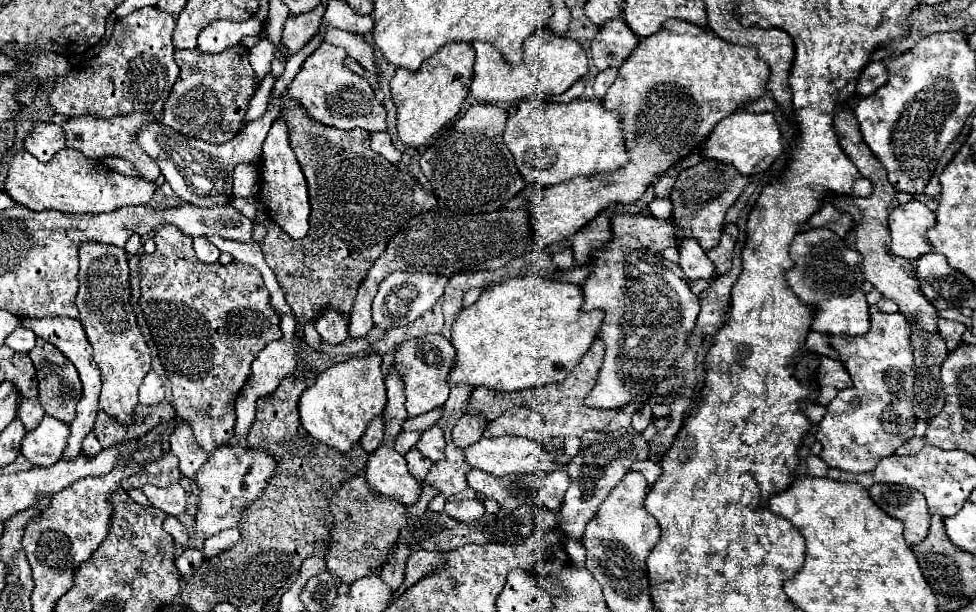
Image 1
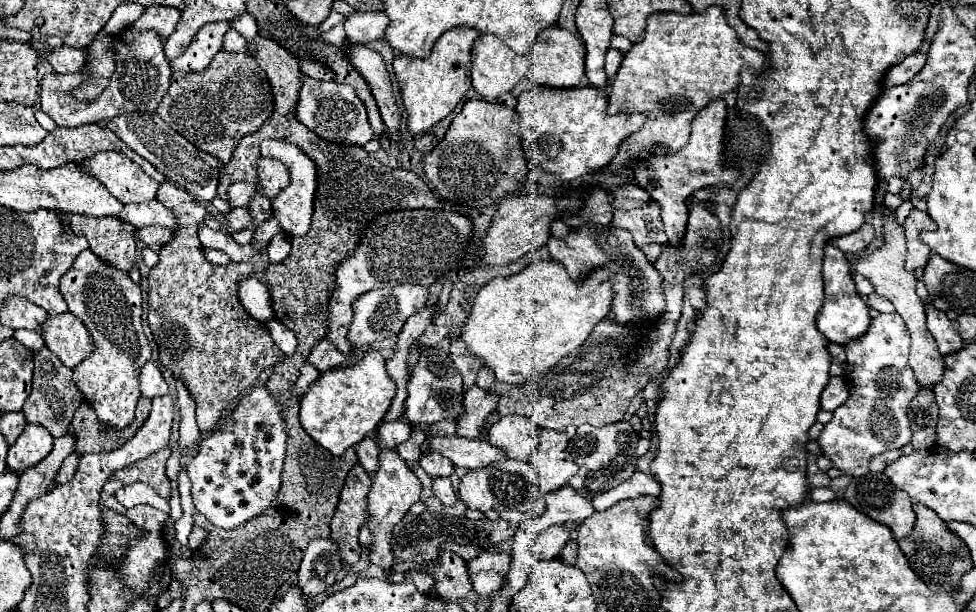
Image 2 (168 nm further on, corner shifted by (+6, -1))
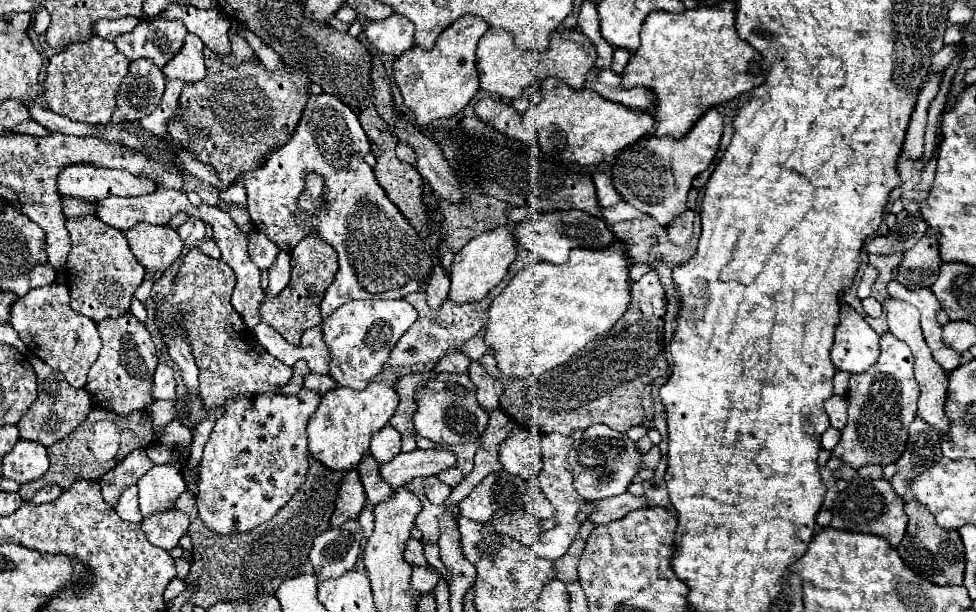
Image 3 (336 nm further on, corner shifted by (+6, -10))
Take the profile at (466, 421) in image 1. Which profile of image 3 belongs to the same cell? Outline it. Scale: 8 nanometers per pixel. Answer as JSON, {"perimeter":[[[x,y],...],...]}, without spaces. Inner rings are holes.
{"perimeter":[[[471,362],[469,366],[469,376],[473,380],[473,384],[477,386],[477,402],[485,408],[485,410],[495,410],[499,406],[499,398],[503,394],[503,384],[493,378],[483,366],[481,362]]]}

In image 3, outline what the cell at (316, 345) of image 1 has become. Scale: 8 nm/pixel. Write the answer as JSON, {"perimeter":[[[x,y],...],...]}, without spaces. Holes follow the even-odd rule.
{"perimeter":[[[311,390],[299,394],[257,394],[227,404],[203,452],[197,508],[203,522],[219,534],[247,532],[267,522],[303,486],[309,470],[305,426],[321,396]]]}

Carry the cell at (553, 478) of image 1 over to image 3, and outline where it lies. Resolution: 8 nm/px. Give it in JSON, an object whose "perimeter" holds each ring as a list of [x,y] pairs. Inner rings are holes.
{"perimeter":[[[625,492],[621,496],[607,498],[607,500],[601,500],[601,502],[591,502],[591,504],[595,504],[595,512],[587,520],[593,520],[595,524],[609,524],[609,522],[621,520],[629,512],[649,506],[647,498],[637,498],[629,492]]]}

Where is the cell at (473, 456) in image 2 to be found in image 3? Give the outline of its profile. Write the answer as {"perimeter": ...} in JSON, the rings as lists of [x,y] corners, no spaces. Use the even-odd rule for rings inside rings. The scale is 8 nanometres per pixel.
{"perimeter":[[[413,450],[407,454],[397,454],[391,462],[379,466],[381,478],[391,486],[399,488],[405,486],[415,476],[431,476],[439,474],[441,470],[455,466],[457,460],[449,450]]]}

